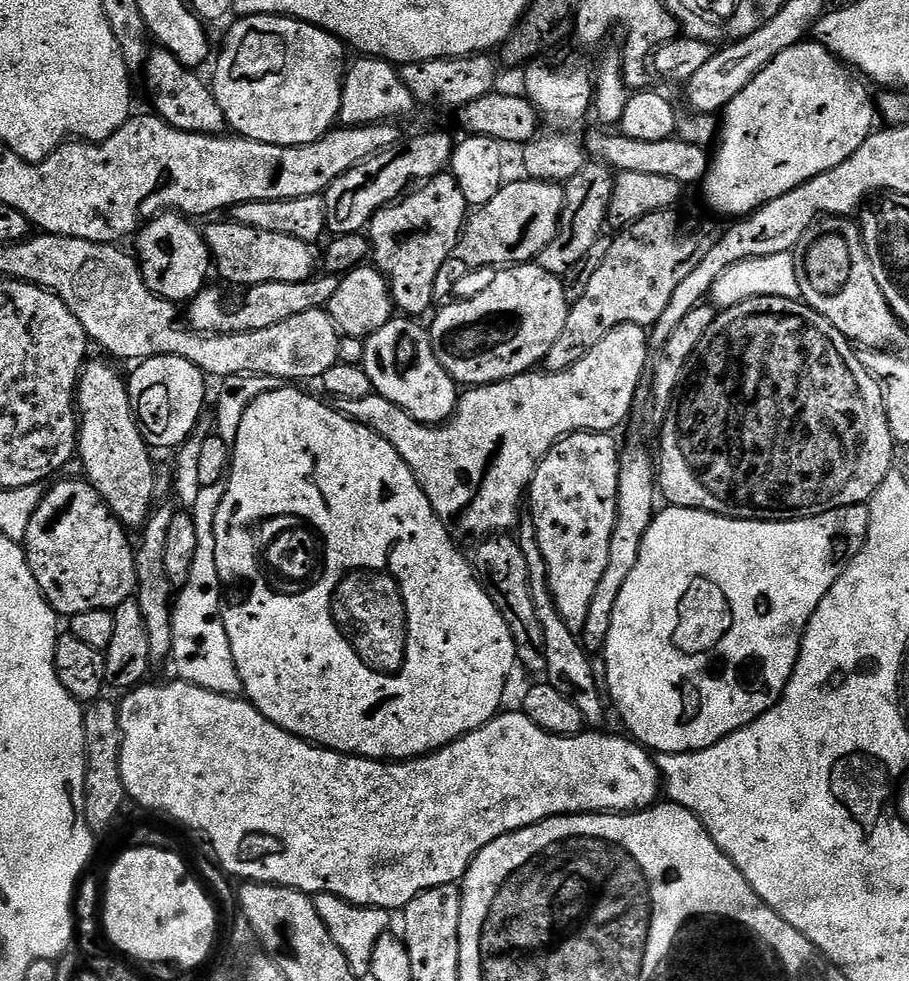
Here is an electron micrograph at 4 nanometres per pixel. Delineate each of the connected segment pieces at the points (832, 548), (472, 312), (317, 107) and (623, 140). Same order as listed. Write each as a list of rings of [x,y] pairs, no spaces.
[[[855,504],[854,506],[846,506],[845,508],[835,508],[826,514],[818,514],[805,520],[732,520],[729,516],[719,516],[713,512],[703,512],[702,510],[694,510],[693,508],[674,508],[668,506],[665,509],[665,512],[664,509],[660,510],[653,516],[650,522],[650,530],[646,530],[646,538],[642,538],[642,550],[638,554],[638,562],[634,565],[630,578],[626,578],[626,586],[622,586],[622,594],[618,594],[618,602],[614,602],[614,618],[610,622],[610,634],[606,638],[602,649],[602,659],[606,662],[606,670],[602,675],[607,695],[610,697],[610,700],[610,695],[612,695],[612,700],[616,703],[616,712],[620,715],[621,722],[628,727],[626,729],[627,735],[635,740],[637,744],[644,745],[645,748],[656,754],[666,752],[707,752],[716,744],[720,744],[722,738],[734,734],[738,730],[742,730],[748,724],[753,724],[759,716],[766,714],[766,710],[770,710],[779,702],[781,694],[786,690],[786,686],[794,674],[794,666],[798,662],[800,644],[804,640],[806,626],[810,622],[814,610],[818,610],[822,598],[826,598],[830,586],[834,586],[834,582],[838,582],[838,578],[844,573],[846,566],[862,550],[862,546],[868,537],[870,514],[868,513],[867,504]]]
[[[536,262],[508,266],[493,276],[496,277],[469,300],[456,300],[431,317],[430,335],[434,354],[460,386],[493,384],[533,371],[550,354],[550,346],[562,338],[562,330],[566,330],[570,303],[563,293],[561,277],[542,270]]]
[[[245,16],[235,22],[224,40],[220,57],[219,52],[215,57],[216,73],[210,76],[210,87],[218,98],[218,106],[222,106],[227,127],[250,140],[283,148],[312,144],[332,131],[340,114],[344,89],[344,41],[291,16]]]
[[[611,131],[592,132],[583,137],[584,147],[593,161],[608,165],[617,173],[659,174],[662,178],[676,180],[682,186],[703,181],[710,163],[710,156],[701,145],[688,138],[673,138],[662,142],[638,142],[638,138],[626,138],[623,134],[611,136]]]

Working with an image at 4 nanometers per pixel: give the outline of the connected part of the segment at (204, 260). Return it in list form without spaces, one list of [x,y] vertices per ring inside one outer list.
[[[168,210],[157,216],[155,220],[147,221],[139,229],[138,235],[135,237],[135,240],[137,240],[134,252],[138,257],[140,273],[144,276],[144,283],[148,285],[150,291],[164,300],[173,302],[193,300],[209,283],[208,268],[210,272],[210,257],[208,255],[208,243],[204,240],[203,231],[199,227],[196,229],[192,224],[195,223],[189,217]]]

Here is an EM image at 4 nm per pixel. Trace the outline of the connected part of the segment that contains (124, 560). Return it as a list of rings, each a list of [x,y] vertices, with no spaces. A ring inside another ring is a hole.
[[[60,479],[51,485],[53,488],[45,491],[38,510],[34,510],[34,518],[30,518],[26,538],[22,541],[30,570],[42,594],[48,599],[48,605],[61,617],[70,618],[74,614],[82,614],[82,610],[114,610],[122,602],[133,599],[136,590],[133,541],[128,541],[129,533],[124,525],[112,515],[104,499],[92,489],[87,479]]]

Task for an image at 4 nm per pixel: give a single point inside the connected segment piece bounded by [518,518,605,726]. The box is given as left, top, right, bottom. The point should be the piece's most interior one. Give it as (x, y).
(568, 668)

